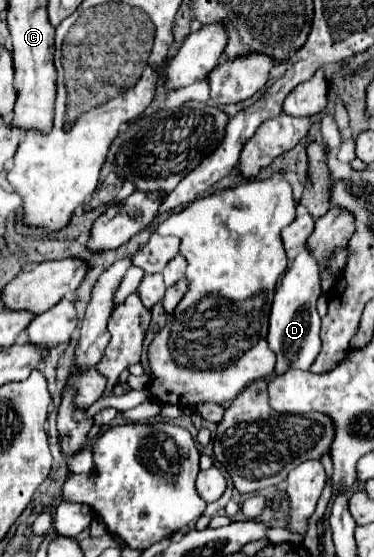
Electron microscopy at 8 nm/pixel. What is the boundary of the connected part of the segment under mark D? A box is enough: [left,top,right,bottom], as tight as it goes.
[269,249,321,375]

